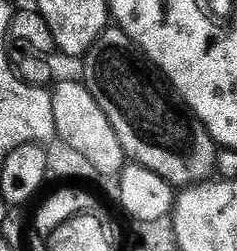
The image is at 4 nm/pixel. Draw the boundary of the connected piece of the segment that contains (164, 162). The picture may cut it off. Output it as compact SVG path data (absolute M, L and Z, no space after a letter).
M121 31L113 38L110 32L101 34L83 58L82 82L89 95L97 99L97 107L105 111L113 135L117 135L124 154L134 164L161 175L172 187L197 185L216 172L217 143L211 132L176 96L166 75L139 52L129 35Z

